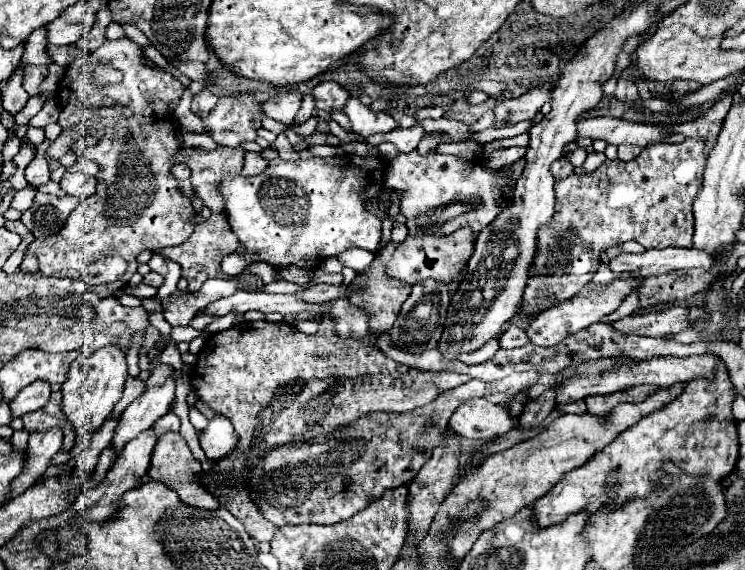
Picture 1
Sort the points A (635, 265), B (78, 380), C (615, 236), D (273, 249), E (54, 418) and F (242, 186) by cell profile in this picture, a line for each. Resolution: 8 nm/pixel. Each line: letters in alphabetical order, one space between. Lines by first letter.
A
B
C
D F
E

